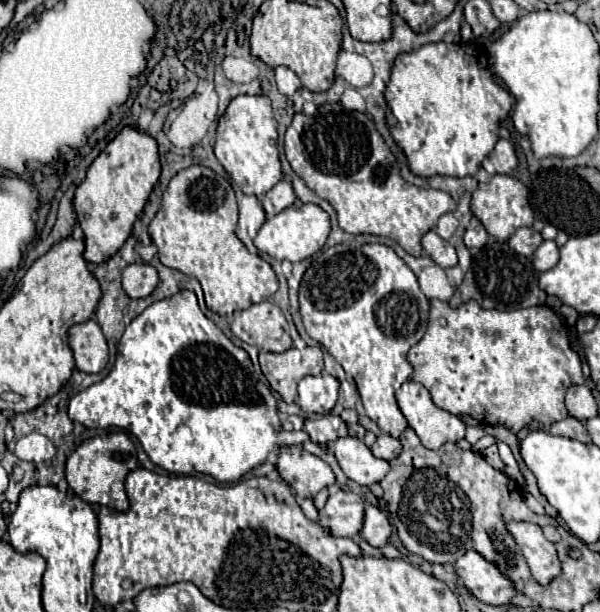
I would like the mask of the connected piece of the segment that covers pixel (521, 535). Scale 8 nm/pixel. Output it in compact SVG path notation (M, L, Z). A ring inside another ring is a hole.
M511 521L507 525L509 533L515 537L517 547L521 549L533 579L539 585L549 585L555 577L561 575L561 563L555 551L555 545L545 539L543 531L535 523L523 523L523 521Z

